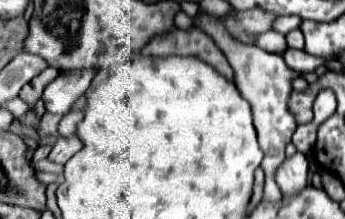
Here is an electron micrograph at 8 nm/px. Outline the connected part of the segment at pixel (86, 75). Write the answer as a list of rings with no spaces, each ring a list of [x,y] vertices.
[[[71,70],[61,72],[55,82],[51,82],[43,92],[45,110],[51,114],[65,116],[71,106],[81,98],[95,78],[95,70]]]

